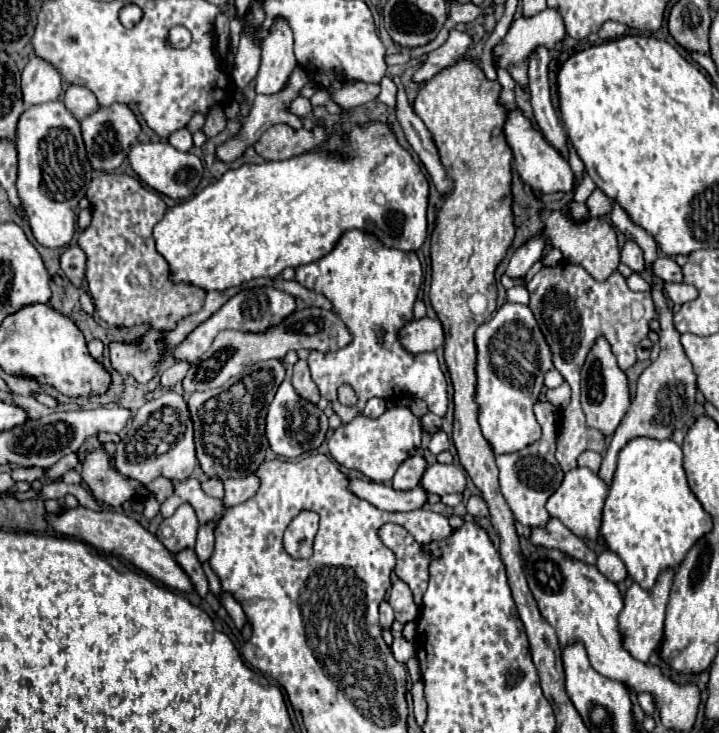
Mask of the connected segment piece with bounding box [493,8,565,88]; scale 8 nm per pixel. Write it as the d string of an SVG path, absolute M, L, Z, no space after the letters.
M547 8L547 10L543 10L541 14L537 14L533 18L515 20L511 24L507 36L495 46L493 58L499 60L499 66L503 66L511 72L511 76L517 84L527 88L527 58L529 58L529 52L533 52L533 48L537 44L545 44L549 50L553 50L553 46L563 38L565 38L565 26L563 26L563 20L561 20L559 12L553 10L553 8Z

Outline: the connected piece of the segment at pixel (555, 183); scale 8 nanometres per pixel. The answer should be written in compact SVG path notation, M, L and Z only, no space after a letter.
M519 108L511 110L509 120L505 124L505 136L507 142L513 150L513 158L515 158L515 166L519 170L519 176L533 188L539 190L541 194L553 194L553 192L563 192L569 194L573 190L575 178L571 172L571 166L567 164L567 160L543 138L541 132L537 132L531 122L523 116L523 112Z

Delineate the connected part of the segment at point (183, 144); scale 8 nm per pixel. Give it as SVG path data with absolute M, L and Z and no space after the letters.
M181 128L181 130L173 132L173 134L167 138L167 142L169 142L173 148L177 148L179 152L189 152L191 146L193 146L191 132L189 132L187 128Z

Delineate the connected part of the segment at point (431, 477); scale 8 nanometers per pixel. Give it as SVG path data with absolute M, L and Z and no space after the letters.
M431 464L427 466L421 486L431 492L431 494L453 494L453 492L463 492L465 490L465 470L455 466L455 464Z

